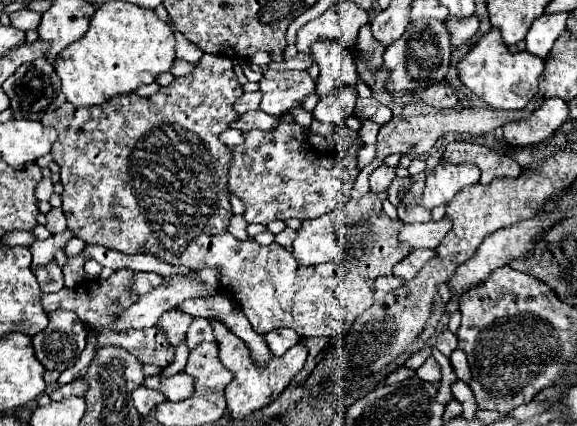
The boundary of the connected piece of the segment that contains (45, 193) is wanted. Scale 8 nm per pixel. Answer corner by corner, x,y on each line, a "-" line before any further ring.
42,178
42,180
38,182
38,188
34,190
34,196
36,196
38,200
50,200
52,194
54,194
54,190
52,190
52,180
50,180
50,178

